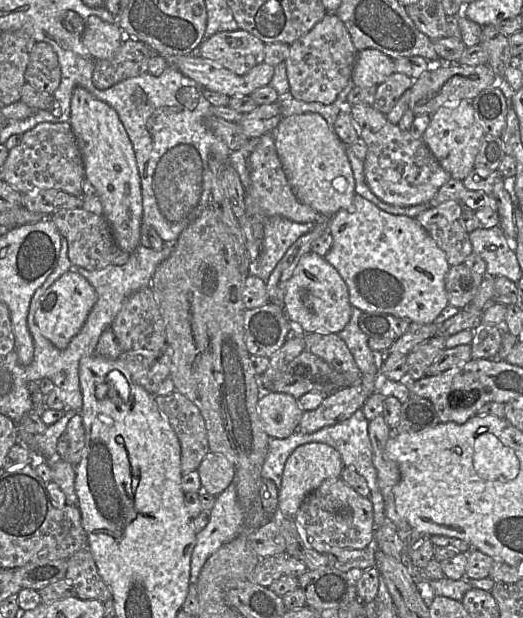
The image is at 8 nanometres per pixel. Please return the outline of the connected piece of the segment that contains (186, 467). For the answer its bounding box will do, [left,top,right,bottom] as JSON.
[155,390,209,477]

